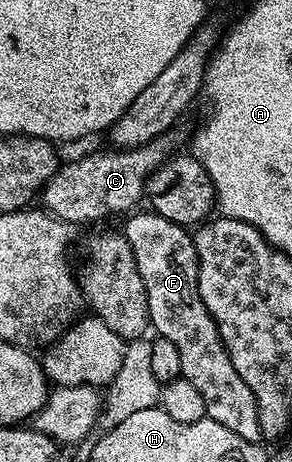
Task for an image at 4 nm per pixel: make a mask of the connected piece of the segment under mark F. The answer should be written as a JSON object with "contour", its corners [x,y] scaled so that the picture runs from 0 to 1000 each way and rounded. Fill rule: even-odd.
{"contour":[[[497,459],[445,465],[462,470],[435,474],[425,511],[452,535],[452,552],[466,552],[493,630],[507,630],[524,719],[586,738],[616,764],[616,814],[685,846],[709,905],[781,924],[781,933],[808,933],[822,950],[894,957],[901,942],[863,846],[849,846],[849,829],[808,812],[808,794],[795,794],[795,777],[781,777],[747,712],[678,639],[678,554],[661,511],[627,489],[562,474],[545,461]]]}

